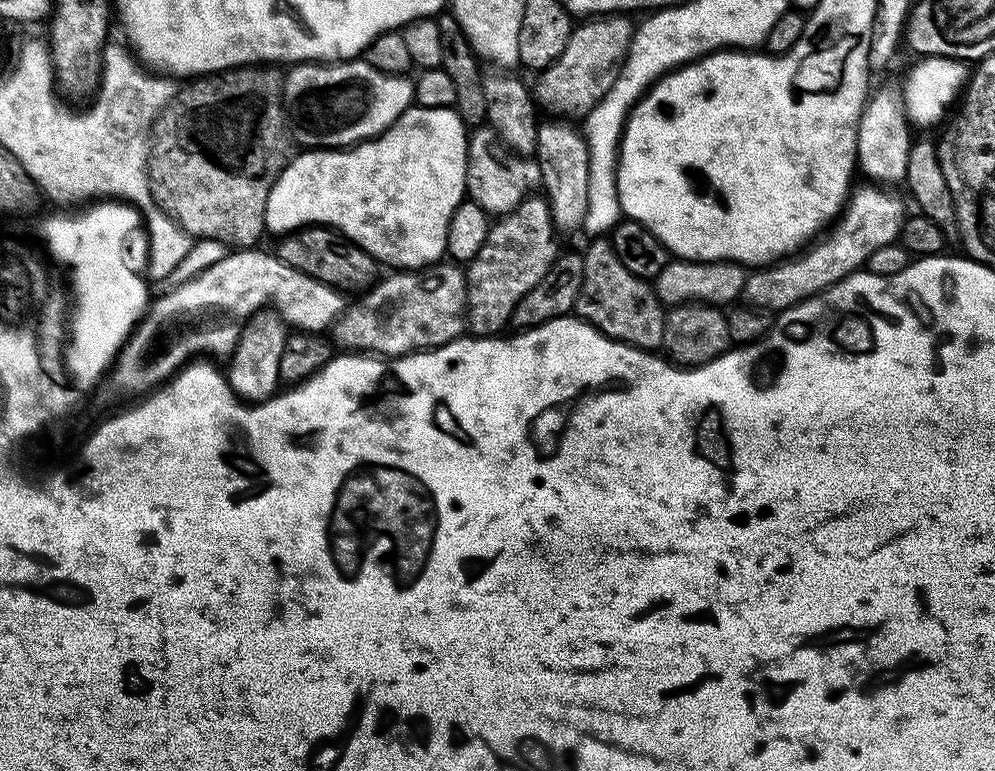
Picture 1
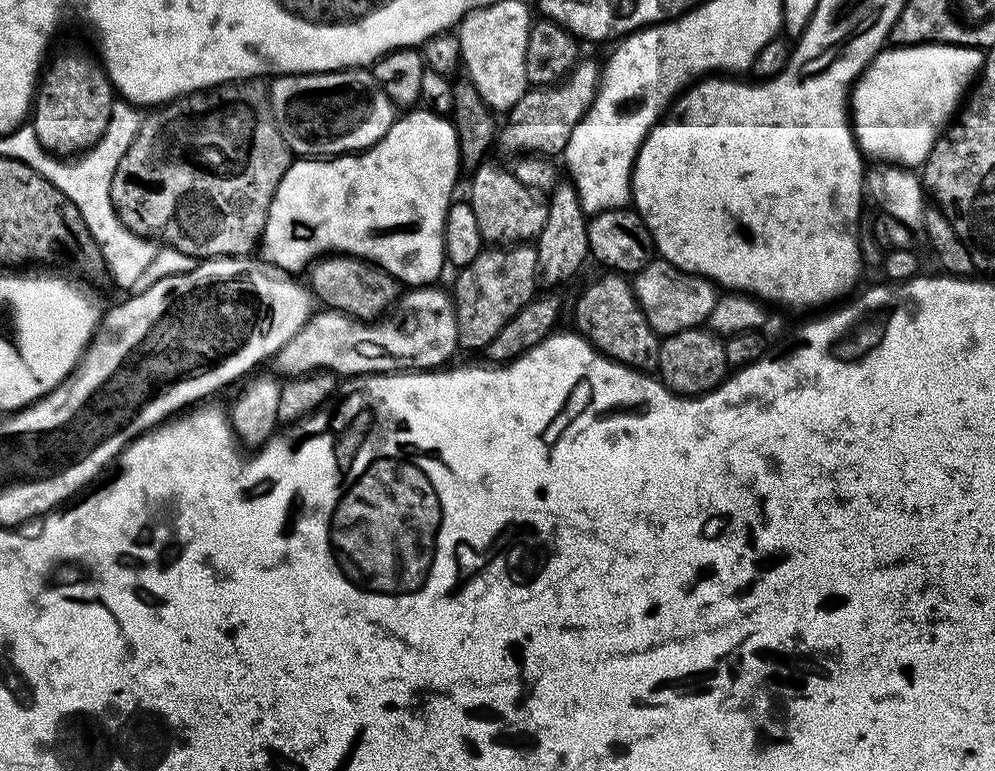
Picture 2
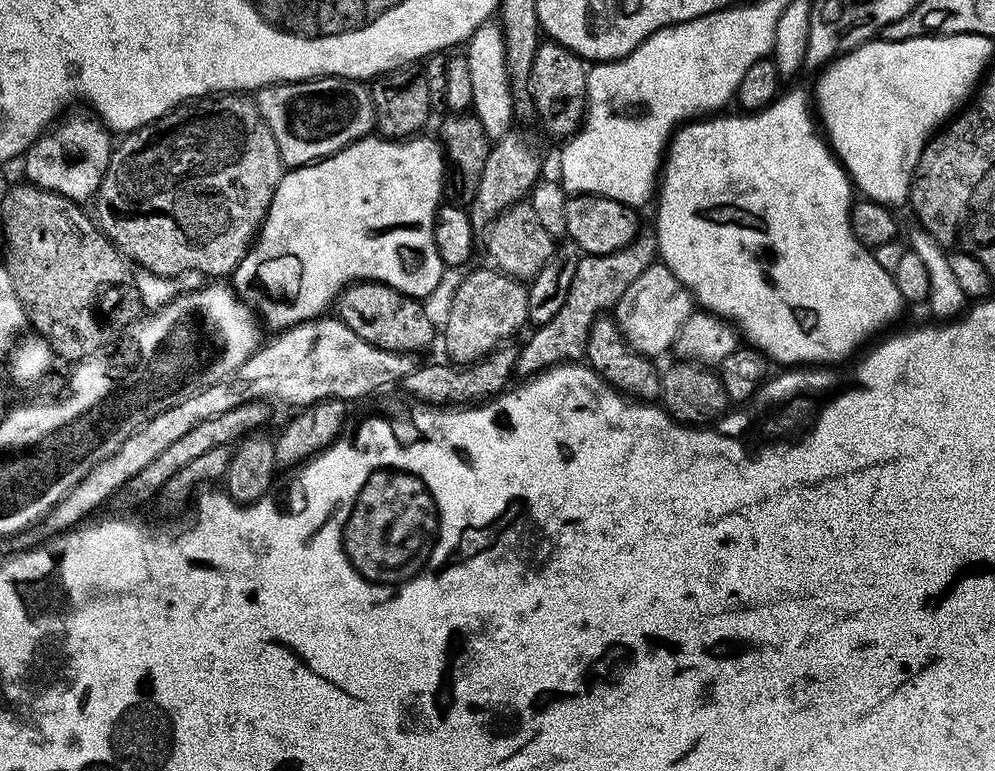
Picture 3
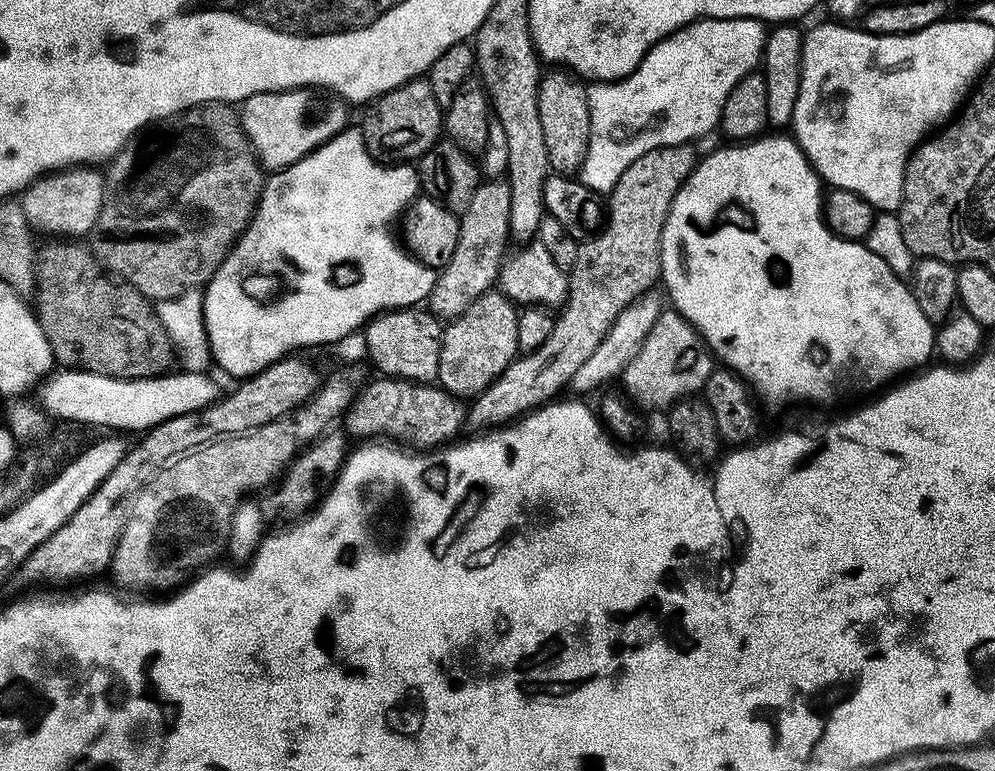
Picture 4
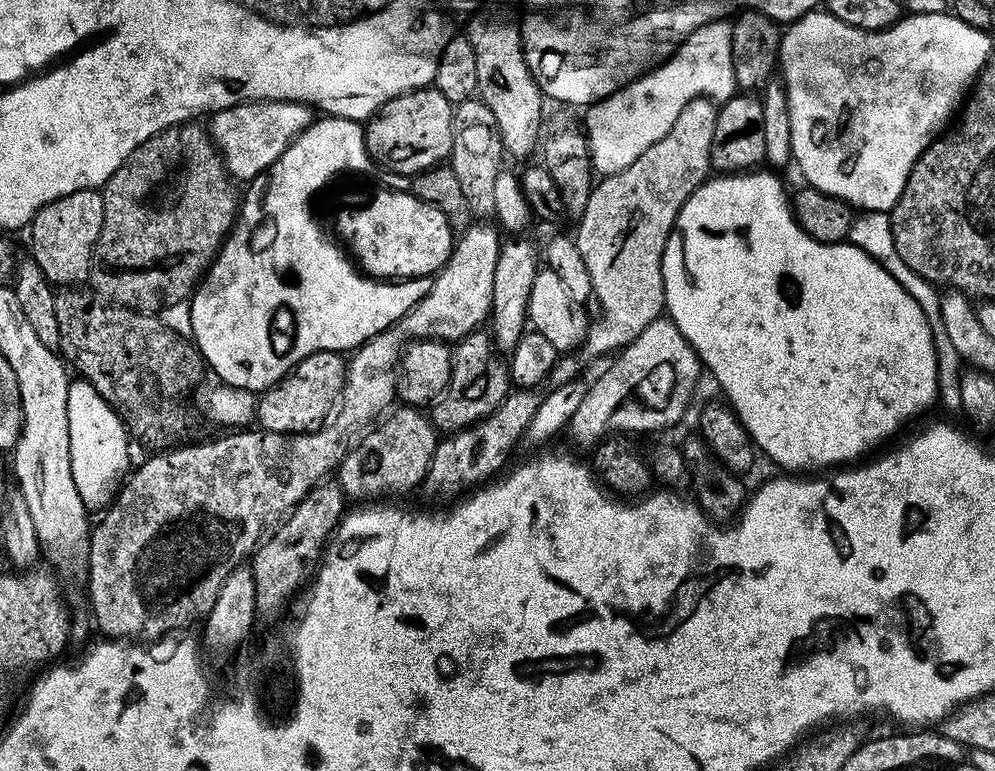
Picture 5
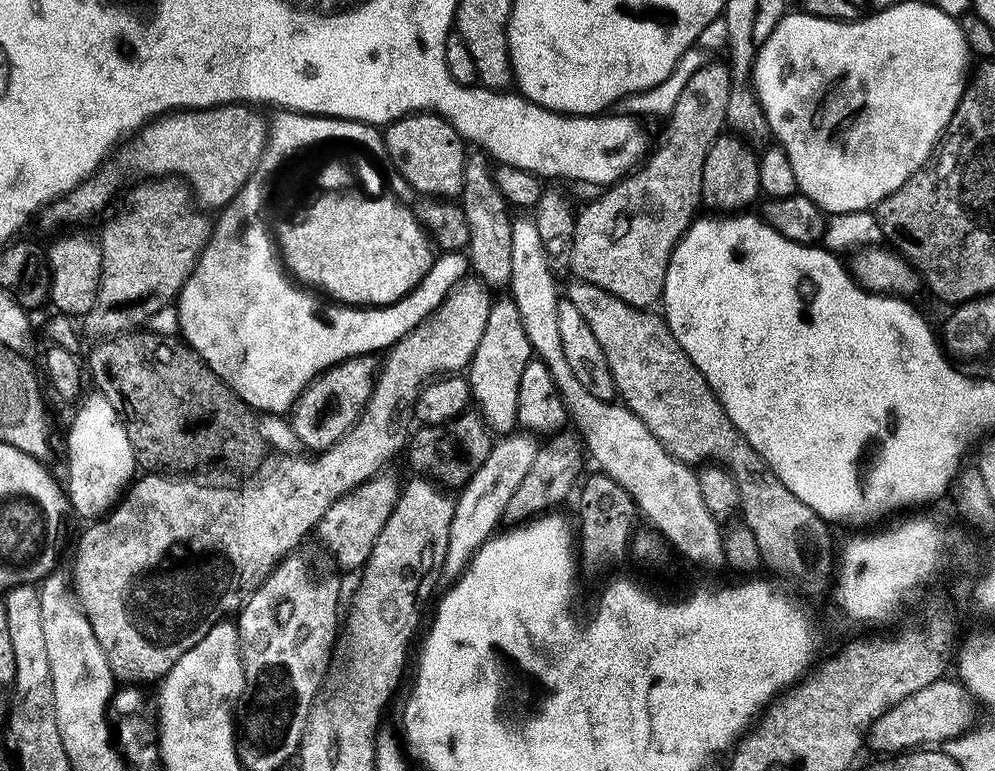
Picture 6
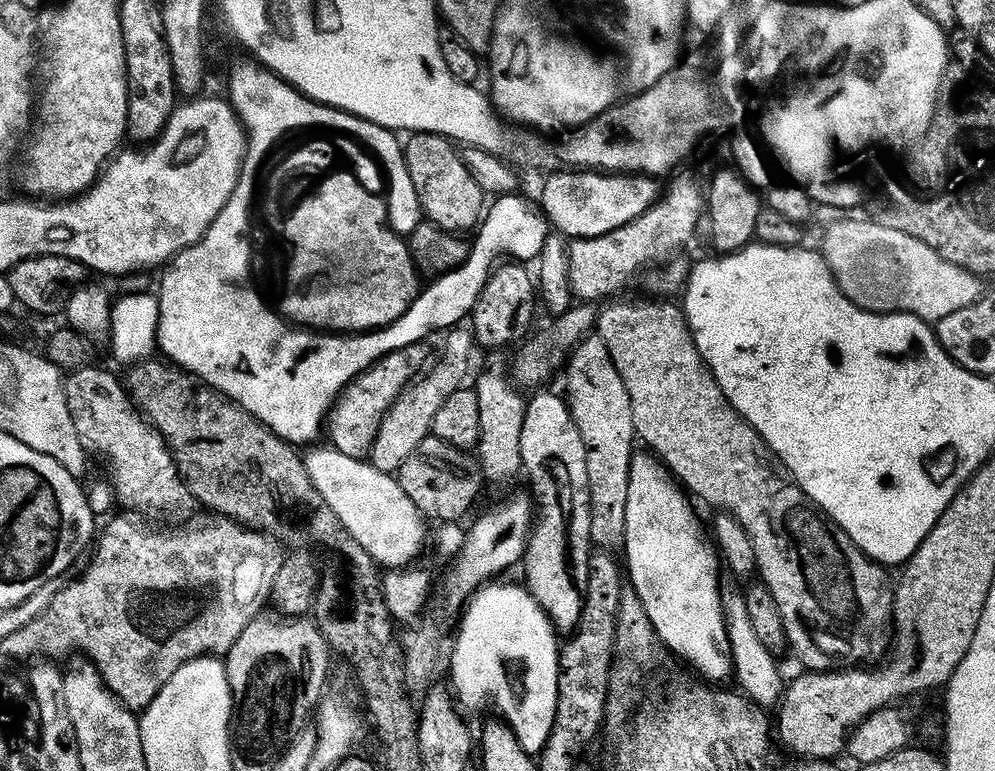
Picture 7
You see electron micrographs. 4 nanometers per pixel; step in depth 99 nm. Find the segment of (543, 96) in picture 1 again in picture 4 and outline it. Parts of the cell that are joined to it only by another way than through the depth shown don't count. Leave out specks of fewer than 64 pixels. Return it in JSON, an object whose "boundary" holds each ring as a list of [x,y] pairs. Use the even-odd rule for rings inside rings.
{"boundary":[[[503,179],[488,180],[482,182],[478,190],[474,190],[470,206],[459,213],[458,246],[454,246],[454,255],[450,257],[450,262],[439,269],[430,297],[431,311],[437,317],[458,317],[483,292],[493,291],[494,285],[500,279],[500,265],[506,259],[504,247],[510,244],[510,196],[510,186]]]}

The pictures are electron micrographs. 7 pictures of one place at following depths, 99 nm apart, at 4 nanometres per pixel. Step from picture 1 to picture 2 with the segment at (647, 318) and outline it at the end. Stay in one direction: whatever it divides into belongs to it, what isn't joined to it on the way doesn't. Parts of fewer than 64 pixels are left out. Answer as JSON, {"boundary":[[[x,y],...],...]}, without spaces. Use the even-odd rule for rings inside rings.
{"boundary":[[[605,271],[605,276],[592,280],[580,292],[572,316],[576,319],[575,331],[583,336],[597,352],[649,374],[658,369],[661,337],[651,328],[646,314],[636,300],[633,285],[615,271]]]}

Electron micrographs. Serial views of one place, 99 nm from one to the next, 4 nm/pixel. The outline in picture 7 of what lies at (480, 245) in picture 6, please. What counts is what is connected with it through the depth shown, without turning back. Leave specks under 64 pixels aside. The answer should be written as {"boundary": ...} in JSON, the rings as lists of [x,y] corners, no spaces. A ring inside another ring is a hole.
{"boundary":[[[500,262],[493,267],[488,281],[482,286],[476,305],[470,313],[470,331],[475,343],[484,348],[500,348],[516,340],[532,324],[534,280],[523,263]]]}

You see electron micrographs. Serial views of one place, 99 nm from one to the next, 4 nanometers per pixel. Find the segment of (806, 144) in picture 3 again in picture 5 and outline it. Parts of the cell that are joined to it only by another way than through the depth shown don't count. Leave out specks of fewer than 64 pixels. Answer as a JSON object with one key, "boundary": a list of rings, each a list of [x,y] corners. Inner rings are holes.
{"boundary":[[[762,170],[713,175],[700,184],[698,190],[690,194],[690,198],[686,198],[666,242],[662,262],[666,316],[674,321],[678,330],[682,330],[682,334],[700,357],[707,375],[709,372],[716,379],[717,386],[724,391],[723,399],[742,422],[759,451],[761,448],[774,463],[784,467],[781,469],[792,474],[808,474],[813,470],[848,466],[879,449],[879,444],[890,439],[903,424],[910,423],[931,404],[937,403],[936,356],[930,326],[927,325],[926,316],[918,302],[874,257],[868,256],[849,242],[823,244],[810,238],[810,234],[802,230],[796,215],[792,213],[789,193],[784,193],[784,184],[776,177],[779,175],[772,170],[760,171]]]}

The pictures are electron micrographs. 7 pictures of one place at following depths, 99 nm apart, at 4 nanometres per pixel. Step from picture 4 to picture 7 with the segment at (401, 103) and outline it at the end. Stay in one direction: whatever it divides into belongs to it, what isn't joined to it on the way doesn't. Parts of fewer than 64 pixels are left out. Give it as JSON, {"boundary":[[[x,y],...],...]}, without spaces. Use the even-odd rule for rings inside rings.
{"boundary":[[[414,132],[407,139],[403,141],[406,174],[414,182],[423,219],[447,232],[471,233],[481,223],[486,193],[470,178],[470,170],[466,170],[457,145],[437,132]]]}

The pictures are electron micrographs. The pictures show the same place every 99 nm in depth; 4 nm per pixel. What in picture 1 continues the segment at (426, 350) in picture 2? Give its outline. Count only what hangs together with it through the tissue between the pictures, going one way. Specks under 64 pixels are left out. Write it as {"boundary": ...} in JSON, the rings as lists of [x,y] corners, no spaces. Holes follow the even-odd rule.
{"boundary":[[[437,262],[415,270],[396,270],[388,274],[392,276],[385,275],[373,284],[359,297],[361,300],[357,304],[349,308],[347,305],[332,325],[330,336],[333,336],[335,347],[352,354],[395,358],[425,352],[428,348],[440,348],[452,340],[461,339],[468,311],[468,278],[459,263],[444,263]]]}

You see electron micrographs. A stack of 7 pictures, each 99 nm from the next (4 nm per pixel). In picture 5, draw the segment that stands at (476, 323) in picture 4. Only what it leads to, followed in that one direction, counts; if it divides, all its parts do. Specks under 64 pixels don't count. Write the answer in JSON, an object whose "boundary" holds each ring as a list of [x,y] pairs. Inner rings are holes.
{"boundary":[[[477,330],[465,336],[452,352],[452,373],[444,395],[430,408],[432,427],[437,433],[463,433],[465,428],[491,416],[510,391],[510,372],[499,360],[498,349],[487,331]]]}

